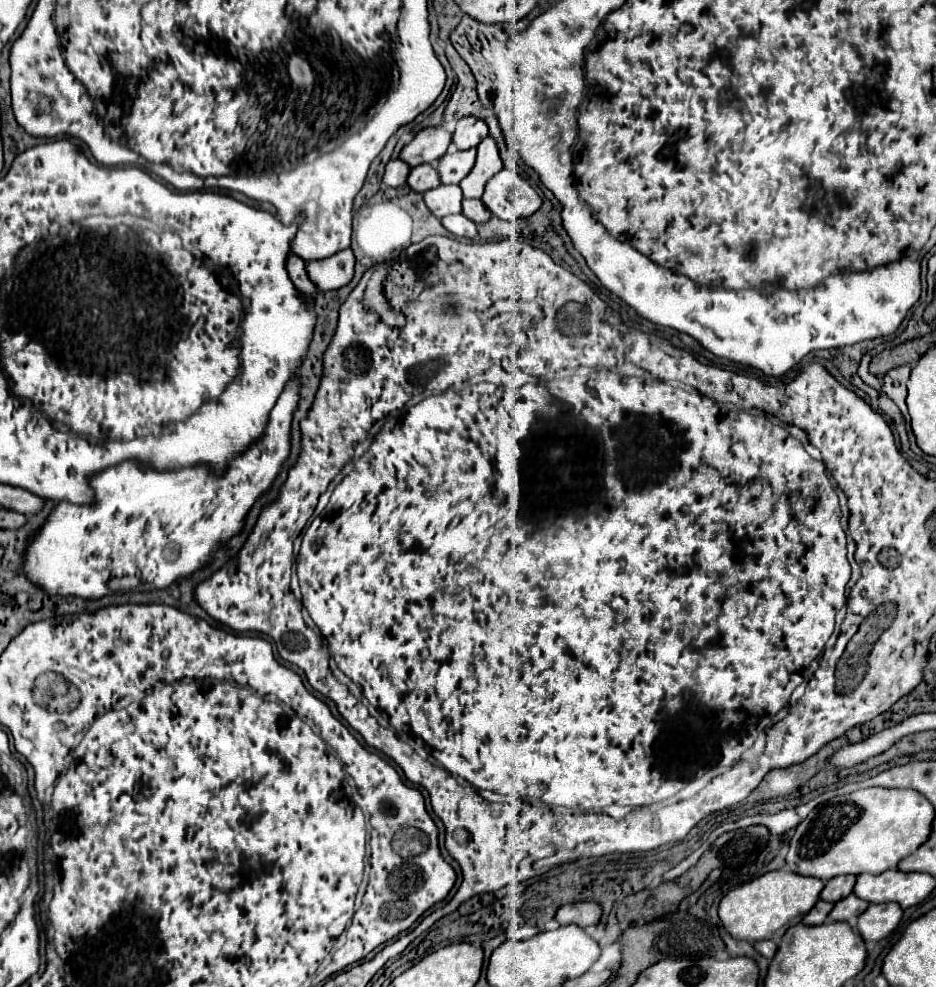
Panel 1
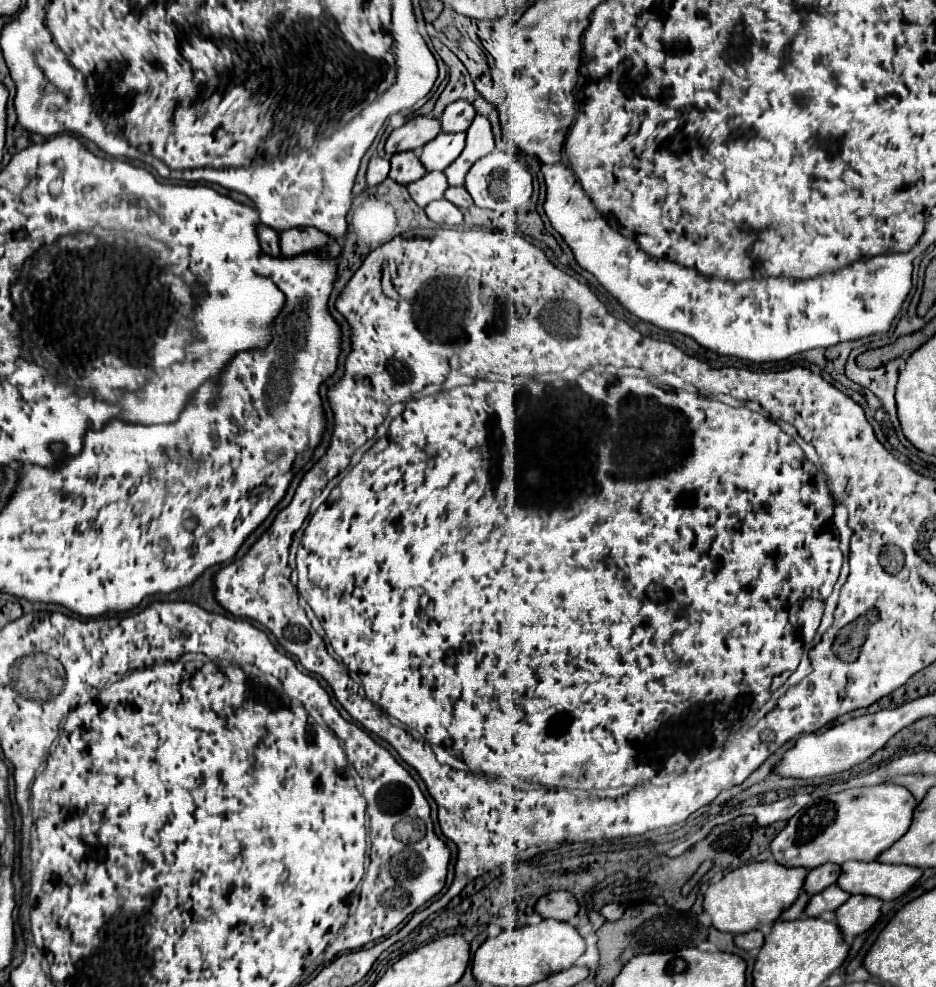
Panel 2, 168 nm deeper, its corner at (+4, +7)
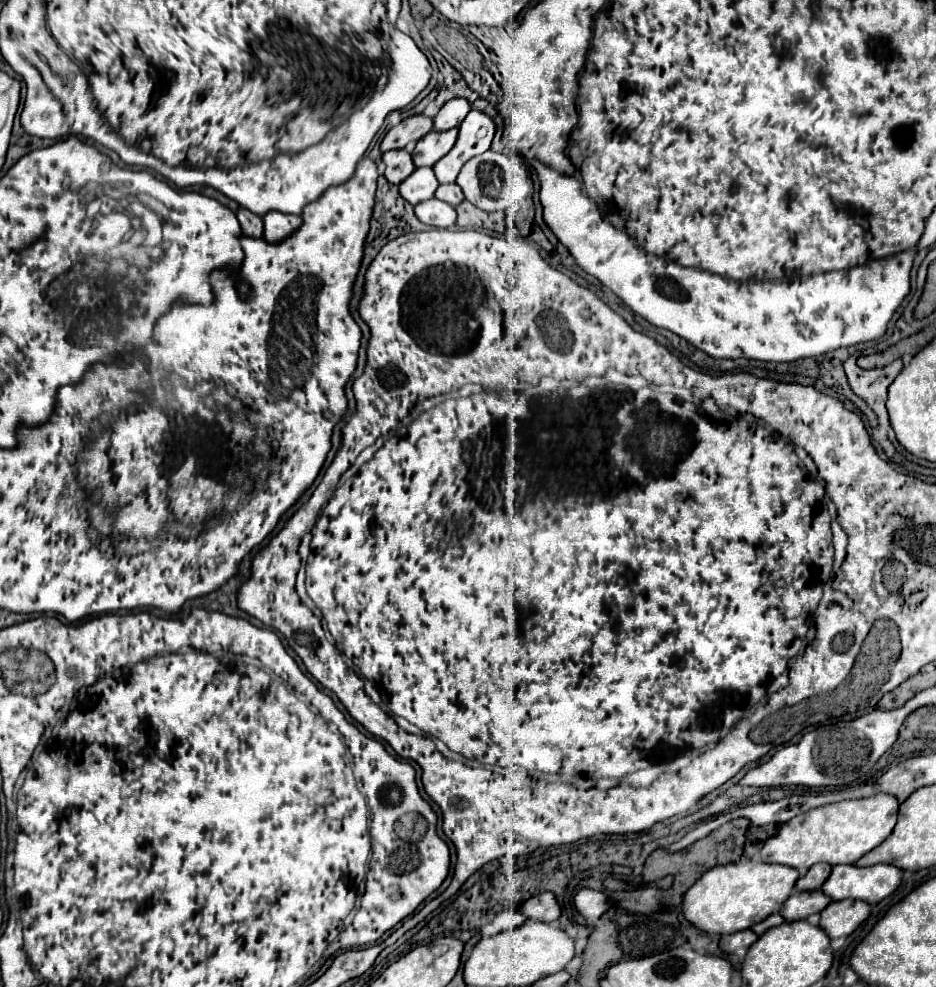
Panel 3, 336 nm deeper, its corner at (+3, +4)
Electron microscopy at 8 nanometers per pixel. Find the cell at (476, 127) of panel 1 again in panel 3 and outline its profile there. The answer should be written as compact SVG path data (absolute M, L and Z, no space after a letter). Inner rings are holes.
M450 99L434 117L434 129L446 131L452 127L458 127L464 119L464 115L470 111L470 103L466 99Z

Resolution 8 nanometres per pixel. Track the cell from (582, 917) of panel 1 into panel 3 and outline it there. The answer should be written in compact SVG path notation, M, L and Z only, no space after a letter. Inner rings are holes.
M538 893L530 899L526 899L518 911L526 917L526 919L534 919L534 921L544 921L544 923L552 923L556 919L560 919L560 905L554 897L554 893Z

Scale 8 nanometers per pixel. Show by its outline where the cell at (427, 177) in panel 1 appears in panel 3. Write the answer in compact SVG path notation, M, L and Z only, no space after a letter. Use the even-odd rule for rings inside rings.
M396 149L396 151L386 151L382 155L382 161L386 163L386 171L384 177L388 179L388 183L400 185L416 167L412 163L412 157L406 149Z

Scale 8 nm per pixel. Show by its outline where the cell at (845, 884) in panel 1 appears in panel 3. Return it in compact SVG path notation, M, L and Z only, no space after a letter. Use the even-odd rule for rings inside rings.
M816 863L816 867L808 869L806 875L802 875L796 885L794 885L794 891L814 891L814 889L820 889L822 883L828 879L832 871L832 865L828 863Z

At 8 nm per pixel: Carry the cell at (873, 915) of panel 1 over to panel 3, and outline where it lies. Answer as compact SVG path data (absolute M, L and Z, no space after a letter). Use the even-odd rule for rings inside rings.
M856 899L832 901L820 913L820 927L826 931L830 939L850 935L866 917L870 915L868 903L860 903Z

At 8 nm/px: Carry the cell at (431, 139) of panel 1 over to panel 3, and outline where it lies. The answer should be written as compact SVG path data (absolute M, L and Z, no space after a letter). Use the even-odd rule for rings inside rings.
M412 115L402 119L396 127L392 127L380 143L380 151L404 149L408 143L416 143L428 131L432 131L432 119L426 115Z

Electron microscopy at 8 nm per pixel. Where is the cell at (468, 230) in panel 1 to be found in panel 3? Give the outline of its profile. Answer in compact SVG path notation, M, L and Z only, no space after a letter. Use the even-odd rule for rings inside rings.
M428 199L414 207L416 217L432 227L454 227L456 225L456 211L452 205L440 199Z

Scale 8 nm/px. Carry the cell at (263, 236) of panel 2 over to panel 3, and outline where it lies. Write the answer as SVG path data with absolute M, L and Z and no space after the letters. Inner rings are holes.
M240 207L240 209L236 211L236 217L238 217L238 221L240 221L240 229L242 229L244 235L256 237L256 239L262 237L264 227L262 227L262 219L260 219L258 215L252 215L252 211Z

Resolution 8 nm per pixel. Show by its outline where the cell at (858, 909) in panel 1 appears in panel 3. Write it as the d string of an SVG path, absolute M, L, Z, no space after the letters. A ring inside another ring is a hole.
M804 891L804 893L792 893L790 899L786 899L780 907L780 915L786 921L800 921L806 919L812 913L820 913L832 899L828 899L822 891Z

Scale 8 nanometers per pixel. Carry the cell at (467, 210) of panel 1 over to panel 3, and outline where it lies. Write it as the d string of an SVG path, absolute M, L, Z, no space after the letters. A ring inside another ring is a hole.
M452 183L452 185L440 185L440 187L436 189L436 195L434 195L434 197L438 197L440 201L450 203L452 207L456 207L456 205L460 205L460 203L464 201L462 189L460 189L456 183Z

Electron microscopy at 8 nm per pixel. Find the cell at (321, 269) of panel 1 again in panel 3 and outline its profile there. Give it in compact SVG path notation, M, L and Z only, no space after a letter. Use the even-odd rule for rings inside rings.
M268 211L268 215L262 217L264 221L264 239L270 243L278 243L284 237L292 235L302 223L298 215L284 215L280 211Z

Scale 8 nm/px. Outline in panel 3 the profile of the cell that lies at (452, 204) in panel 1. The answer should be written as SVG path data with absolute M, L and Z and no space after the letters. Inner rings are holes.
M418 167L412 171L412 175L408 175L398 185L398 189L400 189L400 195L410 205L416 205L420 201L434 197L434 191L438 189L438 179L436 179L432 167Z

